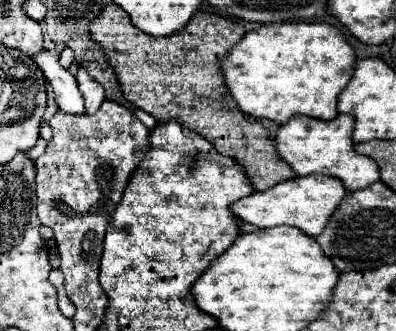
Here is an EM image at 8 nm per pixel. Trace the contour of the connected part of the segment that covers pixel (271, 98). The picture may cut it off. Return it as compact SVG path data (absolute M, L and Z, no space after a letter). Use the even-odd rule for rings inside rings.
M280 22L248 32L220 66L242 112L286 124L298 114L334 120L338 92L350 82L354 62L354 48L340 28L326 22Z

